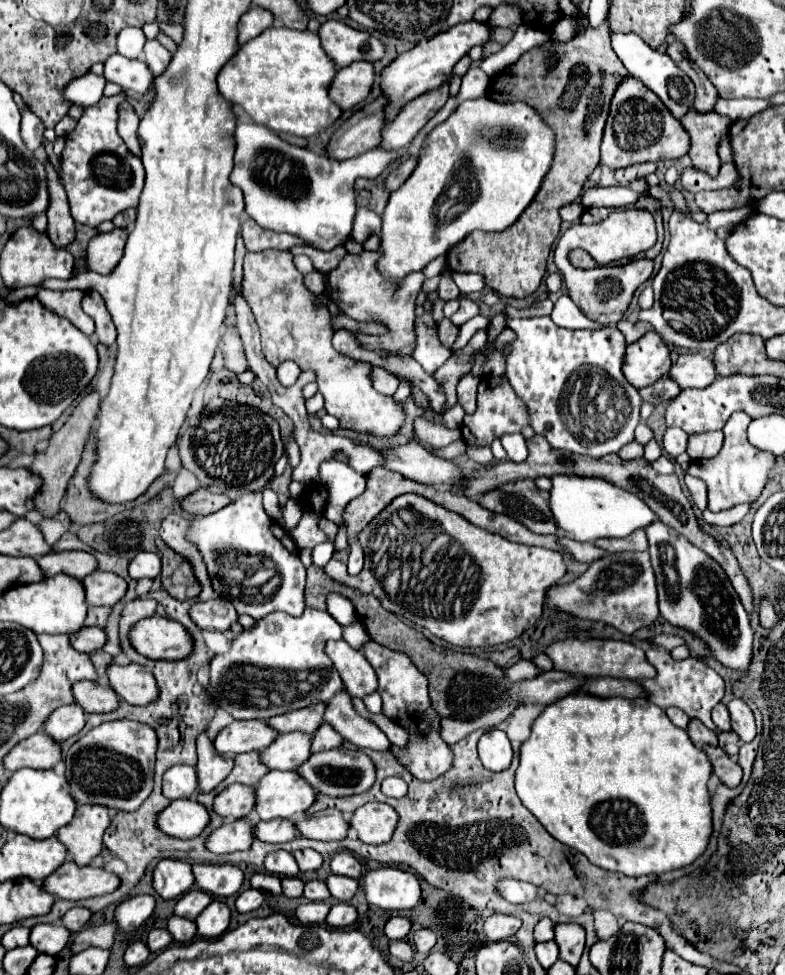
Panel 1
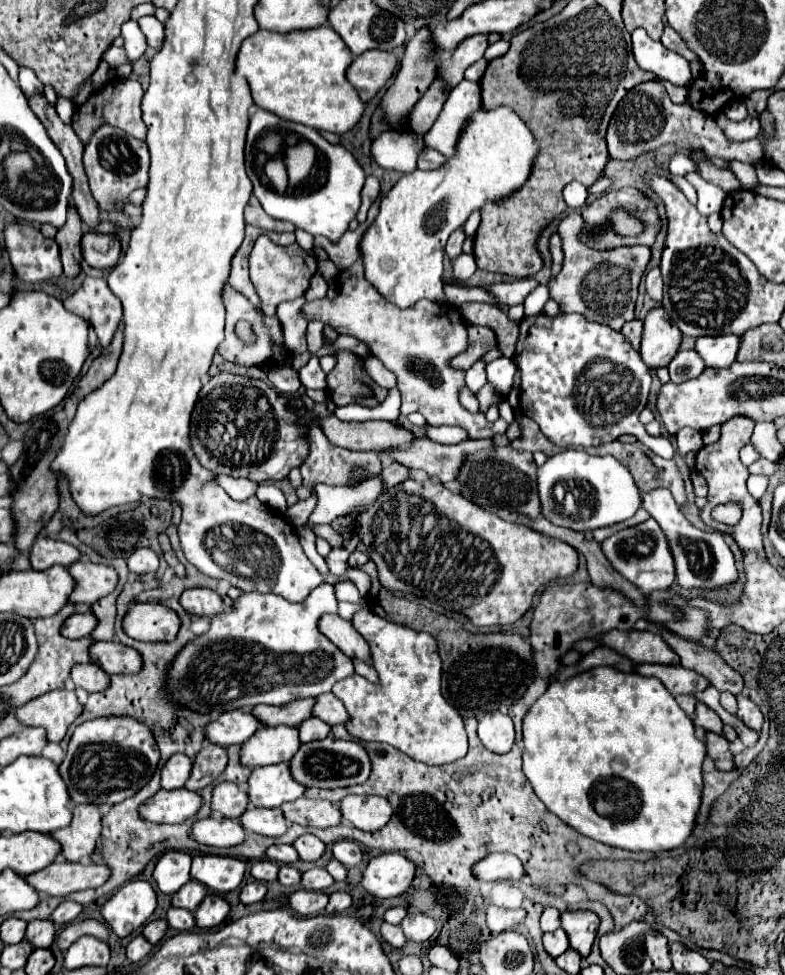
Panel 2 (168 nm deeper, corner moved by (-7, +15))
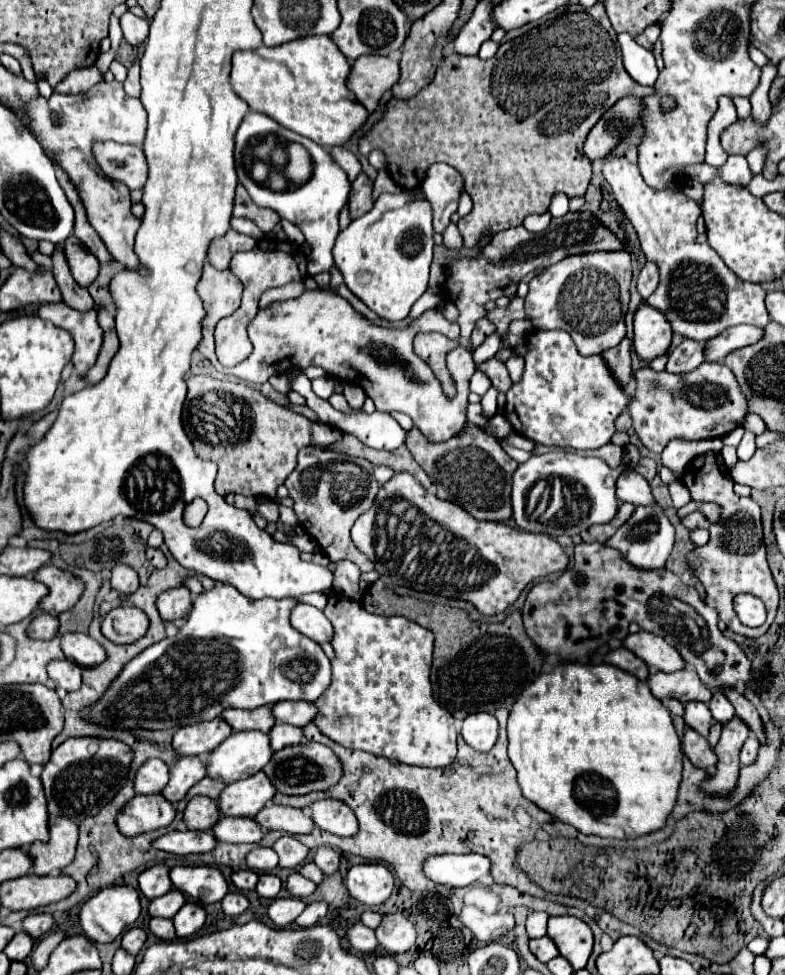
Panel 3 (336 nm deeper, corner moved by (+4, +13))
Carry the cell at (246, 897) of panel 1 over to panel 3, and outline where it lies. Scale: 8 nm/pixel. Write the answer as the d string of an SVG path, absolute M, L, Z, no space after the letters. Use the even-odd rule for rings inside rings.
M228 893L222 899L222 911L226 917L236 917L248 909L248 899L242 893Z

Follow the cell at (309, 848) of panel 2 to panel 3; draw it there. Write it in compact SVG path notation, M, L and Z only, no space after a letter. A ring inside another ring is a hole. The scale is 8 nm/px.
M284 835L280 837L272 849L278 853L280 859L280 867L298 867L300 863L304 863L306 855L308 855L308 847L304 847L300 841L296 841L292 835Z

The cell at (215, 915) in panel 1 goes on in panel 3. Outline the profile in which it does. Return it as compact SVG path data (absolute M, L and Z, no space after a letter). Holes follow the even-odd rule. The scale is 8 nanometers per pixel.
M186 903L176 915L174 915L174 927L176 927L176 937L178 939L188 939L192 937L206 921L206 913L200 905L196 903Z

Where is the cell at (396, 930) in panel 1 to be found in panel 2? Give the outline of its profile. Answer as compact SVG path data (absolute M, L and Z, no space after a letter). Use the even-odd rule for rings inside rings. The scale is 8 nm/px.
M393 907L393 909L389 909L385 913L385 921L391 923L391 925L399 925L405 919L405 915L407 915L407 909L405 907Z

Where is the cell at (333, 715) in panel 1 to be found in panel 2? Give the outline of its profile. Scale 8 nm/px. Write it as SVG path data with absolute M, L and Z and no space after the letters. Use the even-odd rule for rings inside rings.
M323 693L323 695L317 697L313 715L319 717L319 719L323 719L323 721L327 721L329 725L351 721L351 717L349 717L343 701L339 701L333 693Z

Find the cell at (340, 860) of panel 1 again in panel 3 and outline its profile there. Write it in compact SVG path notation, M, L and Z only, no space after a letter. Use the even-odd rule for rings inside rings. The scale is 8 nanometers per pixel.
M318 847L316 853L314 853L314 863L322 869L324 875L330 875L330 873L338 871L340 855L330 847Z

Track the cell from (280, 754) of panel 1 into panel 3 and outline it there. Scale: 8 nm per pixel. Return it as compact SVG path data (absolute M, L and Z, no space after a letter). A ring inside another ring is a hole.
M260 731L232 733L224 739L206 761L206 777L220 783L234 783L256 775L272 757L268 735Z

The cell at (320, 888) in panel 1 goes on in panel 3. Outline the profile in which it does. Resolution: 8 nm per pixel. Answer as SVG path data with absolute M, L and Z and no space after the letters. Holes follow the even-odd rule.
M292 873L288 879L286 879L286 889L292 897L308 897L314 893L316 889L316 883L304 879L300 873Z

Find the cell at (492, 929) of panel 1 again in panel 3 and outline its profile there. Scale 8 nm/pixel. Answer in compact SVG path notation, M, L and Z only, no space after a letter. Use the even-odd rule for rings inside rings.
M464 905L460 911L460 921L474 933L474 937L482 943L498 941L502 935L514 929L514 917L510 913L494 913L486 915L474 905Z

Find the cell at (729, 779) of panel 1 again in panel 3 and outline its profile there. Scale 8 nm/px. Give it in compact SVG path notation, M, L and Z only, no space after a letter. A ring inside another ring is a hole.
M694 729L686 731L686 735L682 739L682 747L694 767L710 769L716 765L716 755L714 755L712 747L708 747L708 741L702 735L698 735Z

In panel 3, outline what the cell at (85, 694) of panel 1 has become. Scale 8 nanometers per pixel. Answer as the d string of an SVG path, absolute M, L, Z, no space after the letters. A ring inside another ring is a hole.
M54 659L48 663L48 677L54 681L56 687L64 691L76 691L82 683L82 667L68 659Z

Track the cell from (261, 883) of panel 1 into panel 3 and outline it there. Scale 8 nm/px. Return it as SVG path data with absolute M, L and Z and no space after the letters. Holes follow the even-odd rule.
M242 869L242 871L232 873L230 879L232 879L232 883L236 885L236 889L240 889L240 891L250 891L250 889L256 887L256 879L258 879L258 875L256 875L254 871Z

